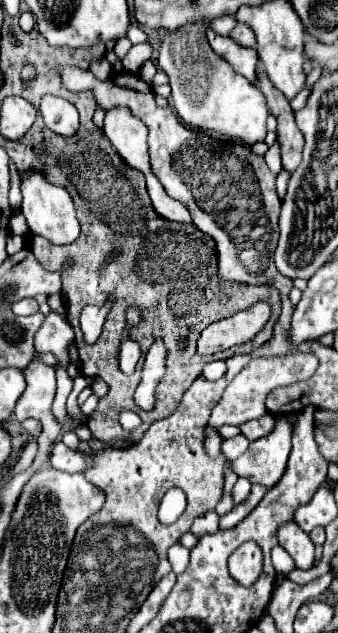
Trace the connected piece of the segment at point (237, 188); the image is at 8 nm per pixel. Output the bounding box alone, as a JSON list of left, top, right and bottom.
[61,67,293,353]

